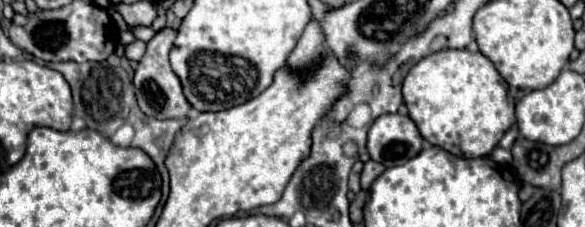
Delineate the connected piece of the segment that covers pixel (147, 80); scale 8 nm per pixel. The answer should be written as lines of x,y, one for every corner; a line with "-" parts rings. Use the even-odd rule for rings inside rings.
164,27
160,33
156,33
156,37
148,43
148,49
144,53
144,57
140,59
138,67
136,67
136,75
134,75
134,91
136,91
136,99
138,105
142,109
142,113
146,113
148,117
156,117
156,119
176,119
176,117
186,117
190,111
190,105
184,97
180,79
176,77
176,73
170,67
168,61
168,53
174,45
176,39
176,29

